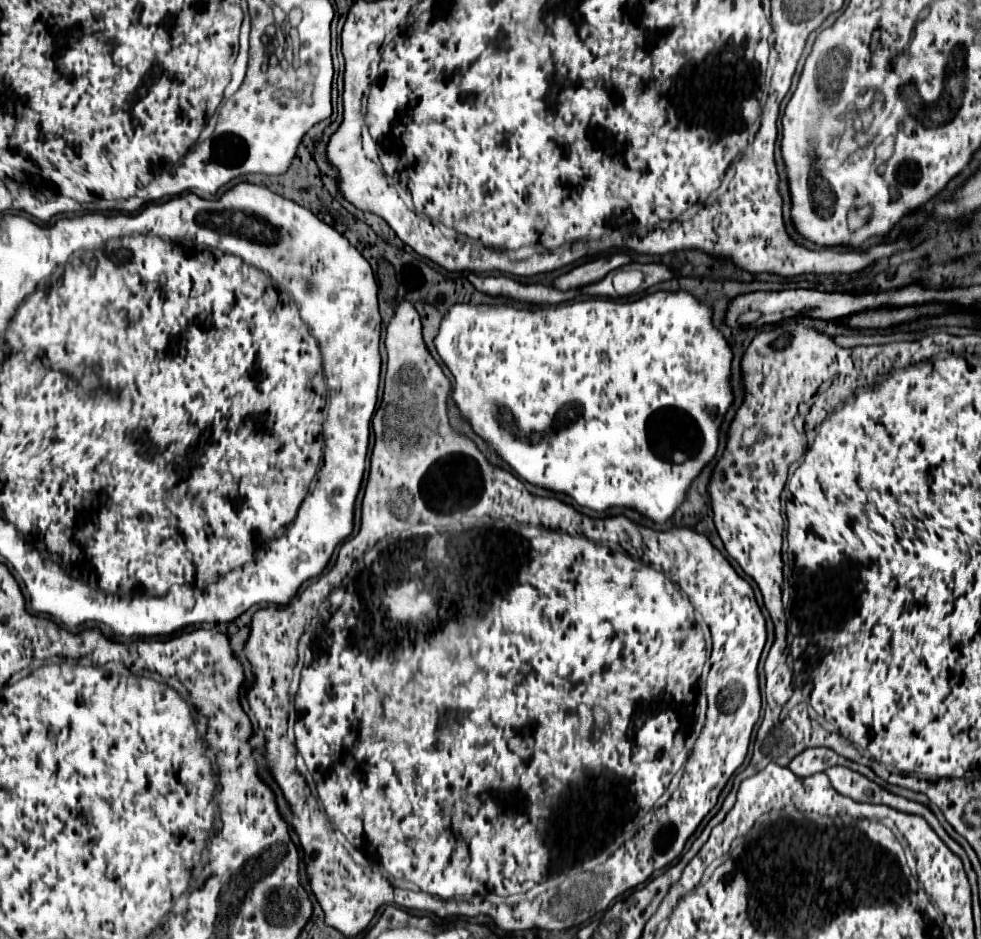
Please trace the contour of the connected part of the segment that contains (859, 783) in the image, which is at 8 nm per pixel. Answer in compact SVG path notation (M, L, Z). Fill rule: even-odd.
M830 767L826 771L826 775L830 777L830 783L832 787L854 799L854 801L860 801L860 803L884 803L884 805L890 805L892 809L898 809L898 811L904 811L904 813L912 813L912 815L920 815L924 817L930 827L944 839L948 837L948 833L942 829L942 825L938 823L936 815L922 803L916 803L916 801L910 801L906 797L900 797L900 795L894 795L890 791L886 791L884 787L876 785L874 781L866 779L864 775L848 769L848 767Z

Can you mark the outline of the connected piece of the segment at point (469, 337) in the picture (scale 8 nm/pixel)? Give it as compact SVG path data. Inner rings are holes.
M658 291L646 295L638 301L618 302L609 298L590 298L588 301L574 301L566 305L540 307L540 309L514 309L506 305L488 307L488 305L464 305L456 303L444 315L440 331L434 339L438 355L452 371L456 383L452 389L452 399L460 407L464 421L468 421L474 431L496 449L496 453L528 483L534 483L544 489L556 489L574 499L576 505L592 507L594 511L604 511L610 507L632 507L638 513L646 515L654 523L664 523L670 519L700 469L712 461L718 451L718 429L724 413L732 403L730 391L730 361L732 351L724 341L720 331L714 331L710 323L710 307L700 303L686 291L666 293Z

